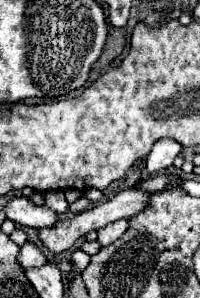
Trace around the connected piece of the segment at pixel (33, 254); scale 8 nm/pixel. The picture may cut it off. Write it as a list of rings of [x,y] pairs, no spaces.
[[[26,241],[26,243],[20,247],[18,263],[20,263],[24,269],[30,269],[30,267],[42,267],[42,265],[46,265],[46,257],[44,257],[44,253],[38,249],[36,243]]]

